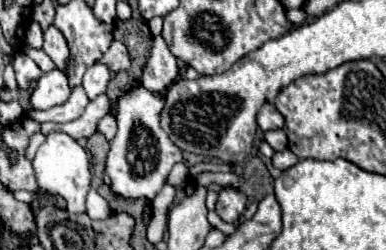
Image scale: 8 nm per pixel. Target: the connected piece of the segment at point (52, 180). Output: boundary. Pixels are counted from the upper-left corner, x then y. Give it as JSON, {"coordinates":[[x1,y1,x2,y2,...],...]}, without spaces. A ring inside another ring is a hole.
{"coordinates":[[51,132,45,136,45,142,39,146,33,158,35,176,39,188,53,196,63,196,67,200,67,210,81,214,85,212,85,196,91,184,91,170,89,170,89,154,83,146,79,146,69,134,65,132]]}

